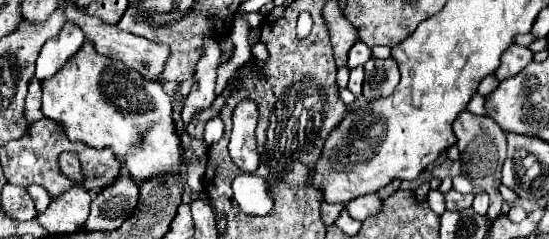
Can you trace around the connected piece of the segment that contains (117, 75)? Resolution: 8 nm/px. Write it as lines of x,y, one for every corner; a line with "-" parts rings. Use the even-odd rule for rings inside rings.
85,42
75,52
75,62
73,58
69,58
67,64
53,78
43,80
41,86
43,114
61,124
65,134
75,142
79,140
95,148
113,148
117,158
123,162
123,166
137,182
161,174
179,174
183,170
183,148
179,136
175,134
171,118
171,96
167,96
159,82
147,82
141,74
127,70
121,62
111,62
109,58
103,58
99,52
95,52
95,46
91,42

